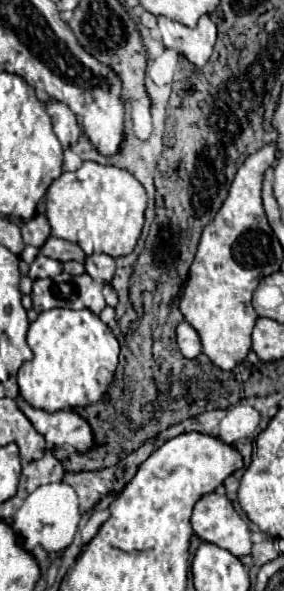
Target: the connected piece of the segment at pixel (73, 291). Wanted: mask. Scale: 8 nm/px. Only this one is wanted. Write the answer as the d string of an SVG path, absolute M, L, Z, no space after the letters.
M61 272L55 278L37 278L33 280L31 298L35 312L45 312L53 308L87 308L99 314L105 308L101 286L97 286L97 282L89 278L89 274L71 276Z

